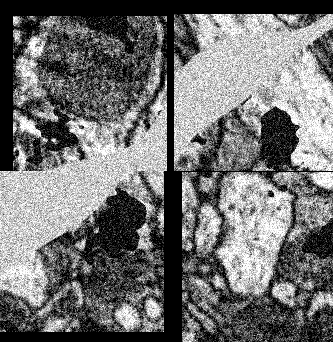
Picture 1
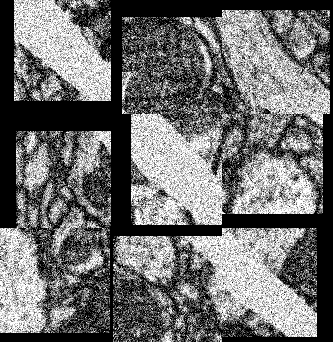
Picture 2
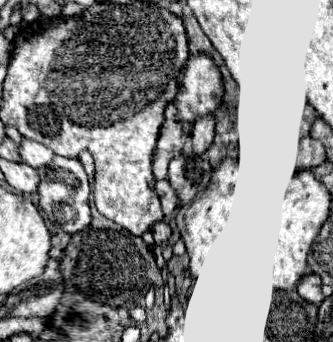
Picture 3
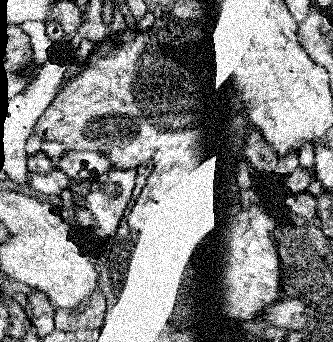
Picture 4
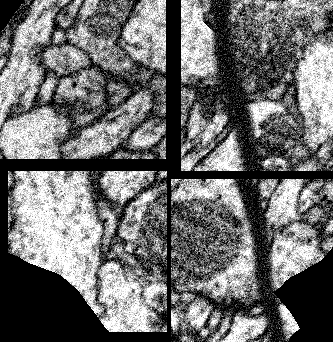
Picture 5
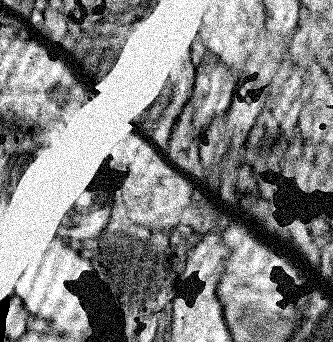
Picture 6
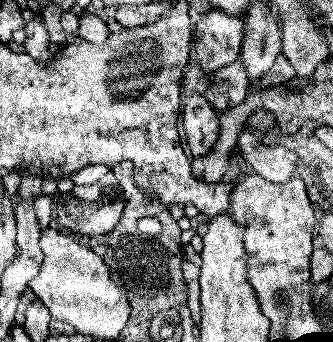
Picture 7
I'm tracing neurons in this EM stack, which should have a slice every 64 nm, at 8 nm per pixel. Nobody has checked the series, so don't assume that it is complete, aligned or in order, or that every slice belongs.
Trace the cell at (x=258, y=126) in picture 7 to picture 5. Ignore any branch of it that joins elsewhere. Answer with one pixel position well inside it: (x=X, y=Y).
(x=117, y=90)

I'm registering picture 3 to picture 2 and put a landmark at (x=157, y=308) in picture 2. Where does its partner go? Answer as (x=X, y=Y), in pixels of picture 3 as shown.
(x=139, y=260)

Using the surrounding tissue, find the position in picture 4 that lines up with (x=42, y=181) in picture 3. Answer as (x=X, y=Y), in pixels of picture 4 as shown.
(x=72, y=188)

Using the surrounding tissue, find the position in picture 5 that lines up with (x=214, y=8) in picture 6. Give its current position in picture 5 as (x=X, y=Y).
(x=68, y=253)

